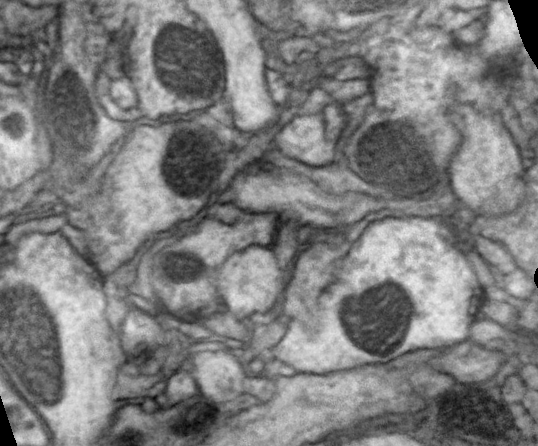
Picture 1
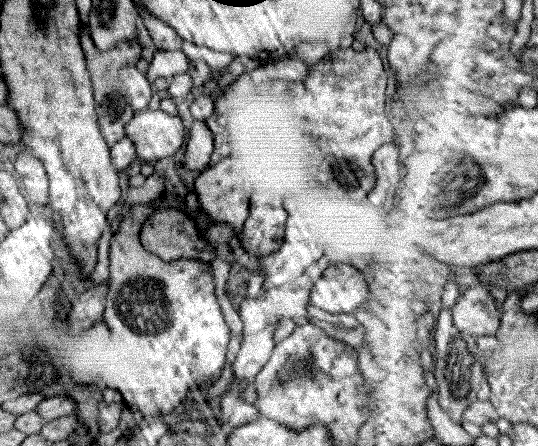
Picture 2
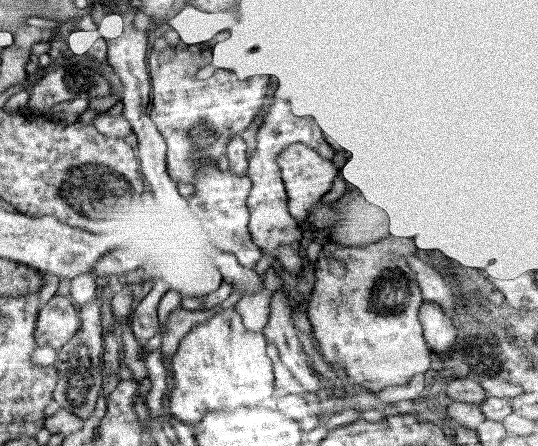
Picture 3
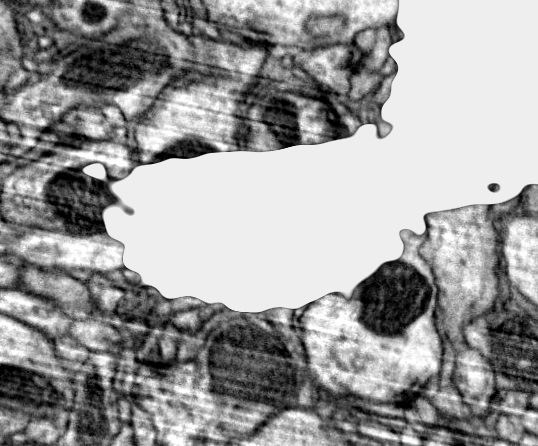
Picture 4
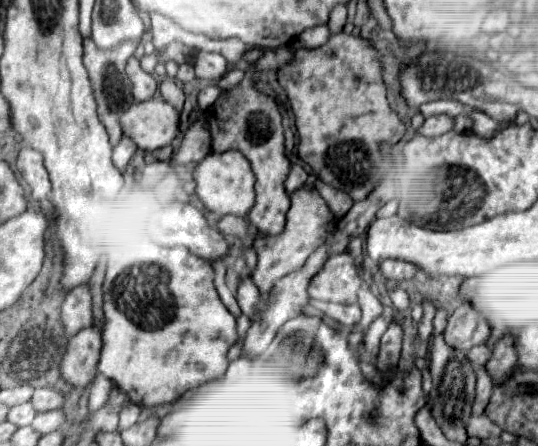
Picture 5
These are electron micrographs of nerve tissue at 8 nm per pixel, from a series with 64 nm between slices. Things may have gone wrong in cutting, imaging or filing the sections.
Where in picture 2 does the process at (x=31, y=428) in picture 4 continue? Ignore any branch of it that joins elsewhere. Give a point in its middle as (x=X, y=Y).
(x=481, y=413)

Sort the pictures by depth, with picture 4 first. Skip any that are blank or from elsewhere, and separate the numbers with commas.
4, 1, 5, 2, 3

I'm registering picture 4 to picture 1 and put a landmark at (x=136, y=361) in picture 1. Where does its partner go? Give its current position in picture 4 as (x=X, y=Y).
(x=356, y=53)

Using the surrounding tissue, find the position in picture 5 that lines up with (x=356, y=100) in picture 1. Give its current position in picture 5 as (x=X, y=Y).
(x=358, y=345)

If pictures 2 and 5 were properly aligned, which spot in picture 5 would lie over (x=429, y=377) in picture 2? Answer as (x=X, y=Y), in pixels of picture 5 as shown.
(x=428, y=390)

